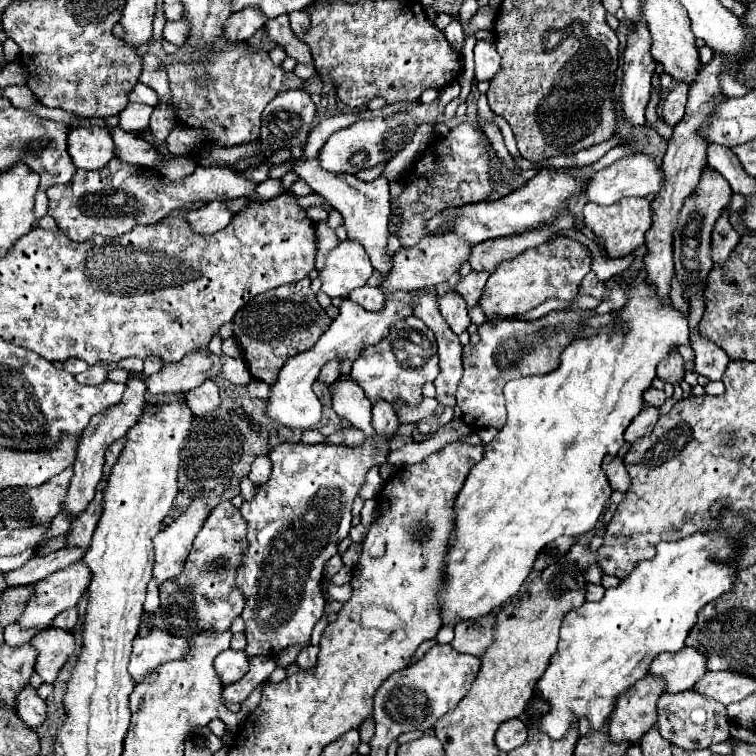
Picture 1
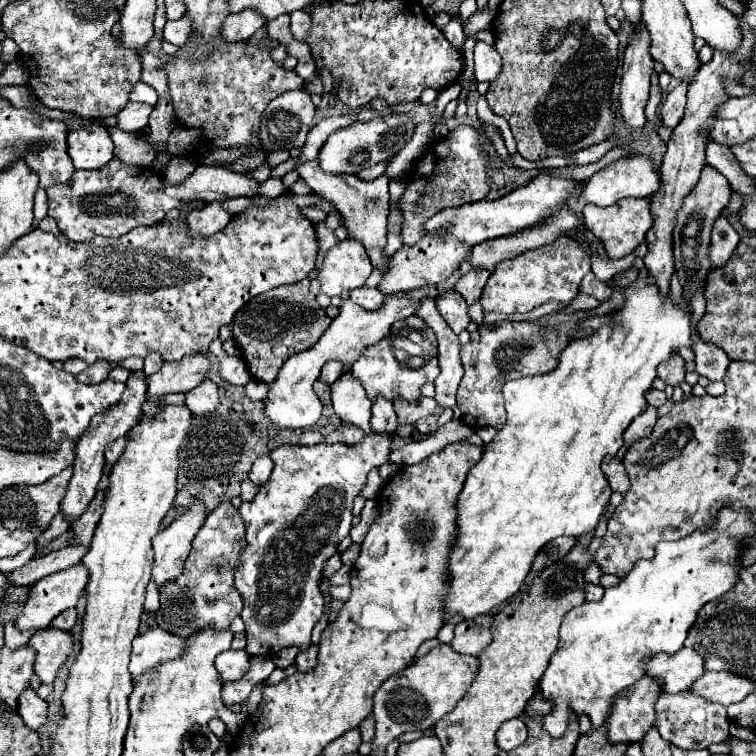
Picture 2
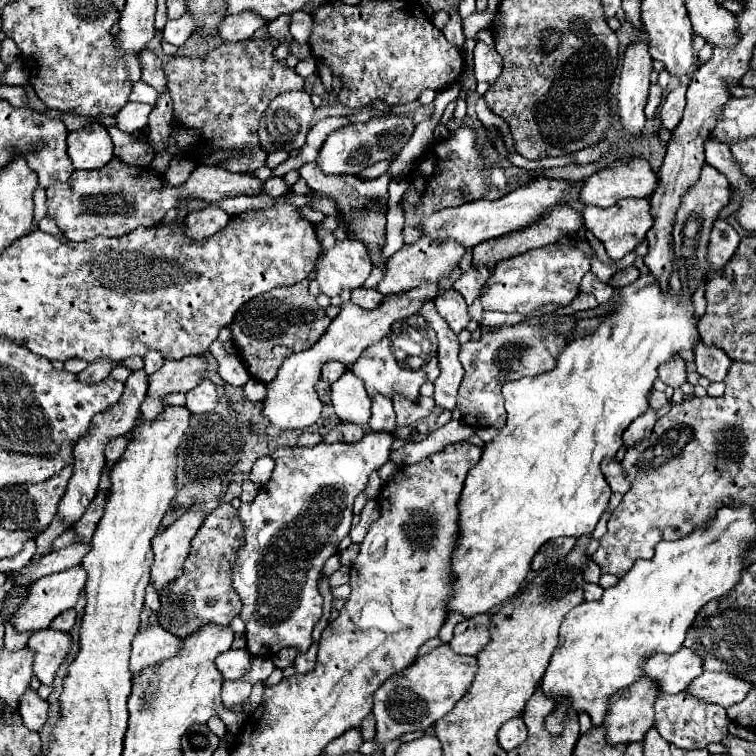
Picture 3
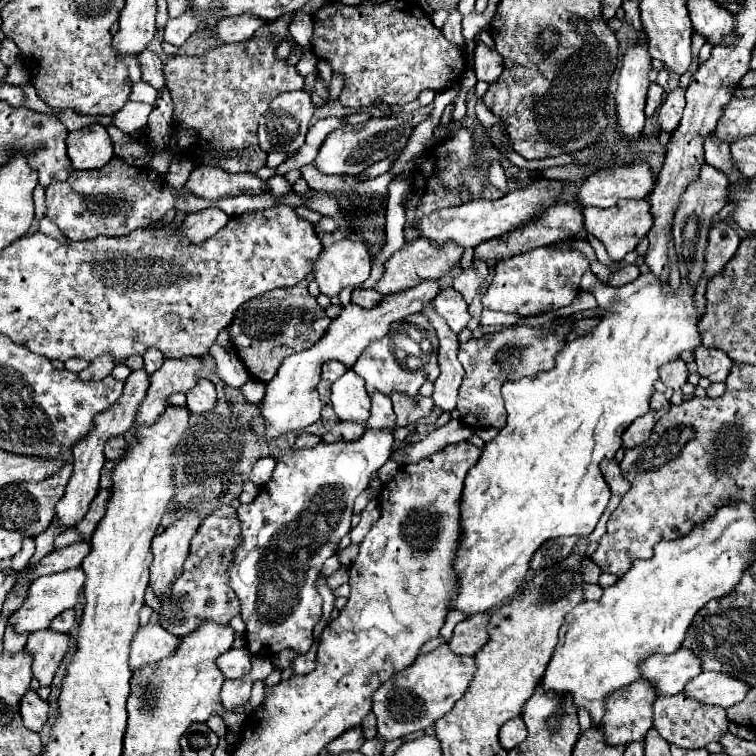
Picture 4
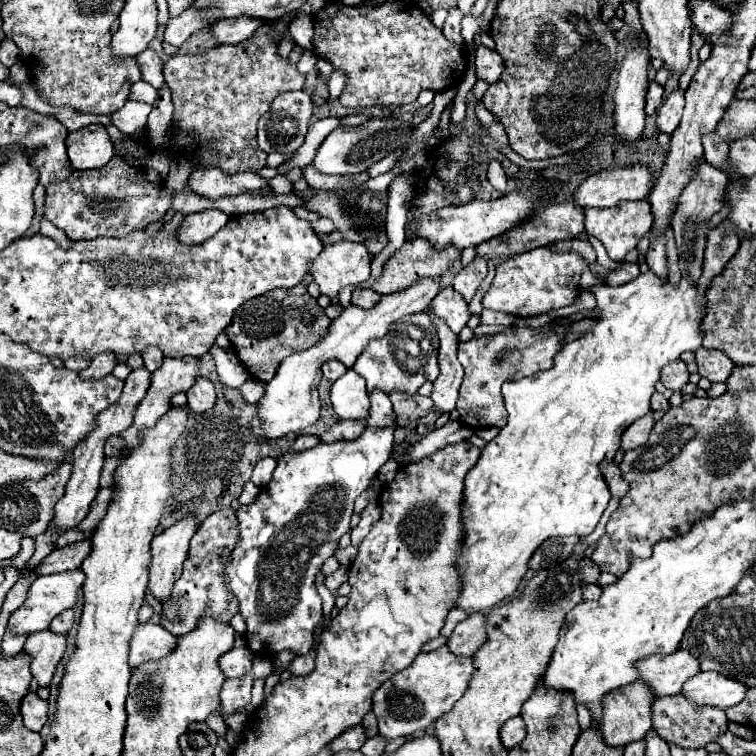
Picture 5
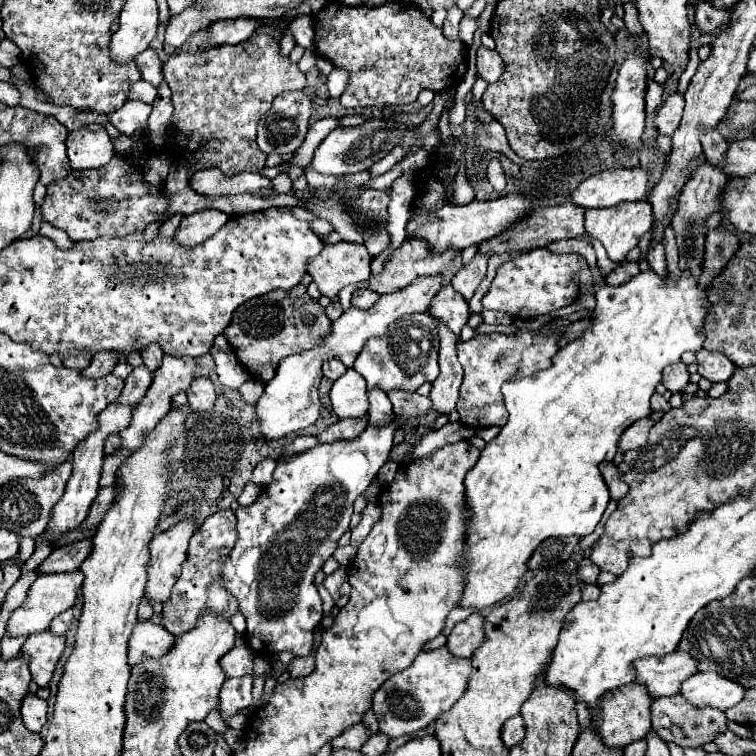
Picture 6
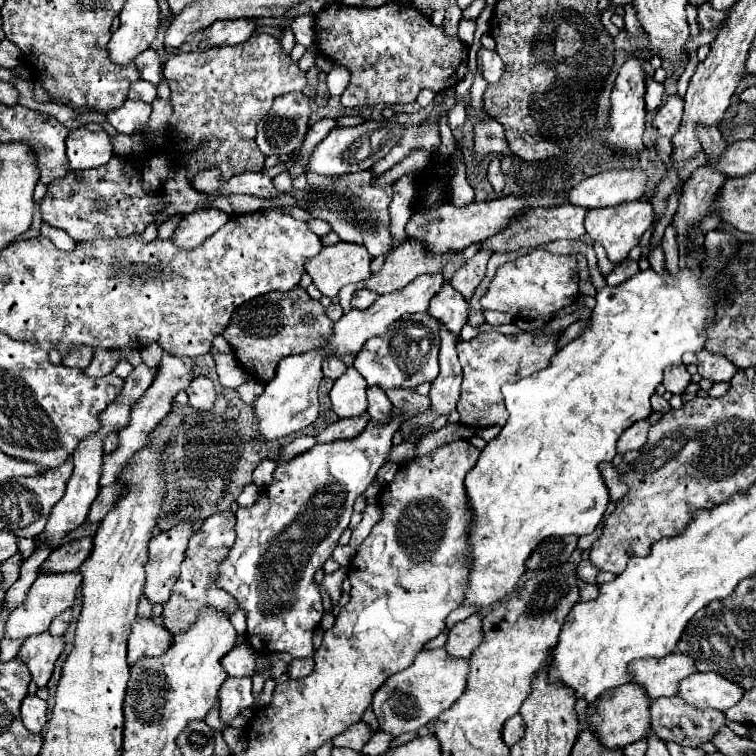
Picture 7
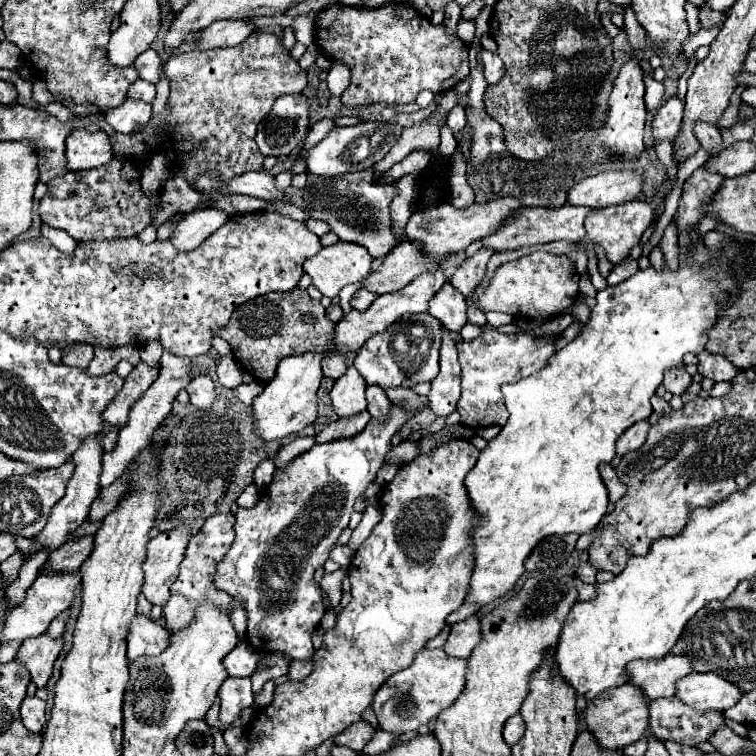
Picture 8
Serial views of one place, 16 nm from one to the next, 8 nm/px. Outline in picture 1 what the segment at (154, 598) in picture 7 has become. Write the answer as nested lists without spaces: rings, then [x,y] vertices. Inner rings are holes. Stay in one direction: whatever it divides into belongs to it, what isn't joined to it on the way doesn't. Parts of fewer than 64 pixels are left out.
[[[196,498],[182,516],[178,516],[170,526],[166,526],[154,536],[156,562],[152,576],[158,584],[180,576],[184,560],[188,558],[188,552],[192,548],[192,540],[206,522],[208,514],[210,508],[206,506],[206,502]]]

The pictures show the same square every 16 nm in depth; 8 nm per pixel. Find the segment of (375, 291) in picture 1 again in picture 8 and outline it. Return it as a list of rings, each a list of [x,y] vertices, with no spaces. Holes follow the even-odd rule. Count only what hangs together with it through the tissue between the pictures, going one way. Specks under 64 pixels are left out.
[[[358,290],[356,294],[354,294],[354,298],[350,300],[350,306],[354,308],[354,310],[358,310],[358,312],[364,312],[364,310],[368,310],[370,306],[372,306],[372,302],[376,300],[378,296],[376,294],[372,294],[372,292],[368,292],[368,290]]]

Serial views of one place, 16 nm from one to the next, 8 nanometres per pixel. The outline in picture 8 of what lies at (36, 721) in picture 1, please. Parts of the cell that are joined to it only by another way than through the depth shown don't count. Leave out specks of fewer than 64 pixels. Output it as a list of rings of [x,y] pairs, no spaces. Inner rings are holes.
[[[26,698],[24,704],[20,706],[20,714],[22,714],[22,722],[30,732],[40,734],[42,726],[46,722],[46,702],[40,698]]]

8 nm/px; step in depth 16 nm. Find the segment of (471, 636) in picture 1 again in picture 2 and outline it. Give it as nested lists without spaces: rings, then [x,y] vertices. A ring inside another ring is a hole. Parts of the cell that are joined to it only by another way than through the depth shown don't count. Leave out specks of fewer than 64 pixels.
[[[492,614],[476,616],[474,620],[470,618],[470,620],[456,624],[454,640],[450,642],[452,650],[458,654],[478,656],[488,646],[488,642],[492,640],[490,624],[492,624]]]

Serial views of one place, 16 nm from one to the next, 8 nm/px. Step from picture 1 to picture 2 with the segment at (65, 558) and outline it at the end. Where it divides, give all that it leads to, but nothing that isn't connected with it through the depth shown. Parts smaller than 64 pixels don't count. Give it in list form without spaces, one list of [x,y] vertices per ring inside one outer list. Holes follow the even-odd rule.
[[[72,544],[72,546],[62,548],[62,550],[44,554],[44,556],[38,558],[38,560],[32,558],[24,568],[6,574],[6,578],[8,578],[14,586],[30,586],[30,584],[34,584],[36,580],[40,580],[40,578],[44,578],[44,576],[50,576],[50,574],[54,574],[54,572],[66,570],[66,568],[70,568],[70,566],[76,566],[78,562],[82,562],[82,558],[86,556],[86,552],[88,552],[88,546]]]

